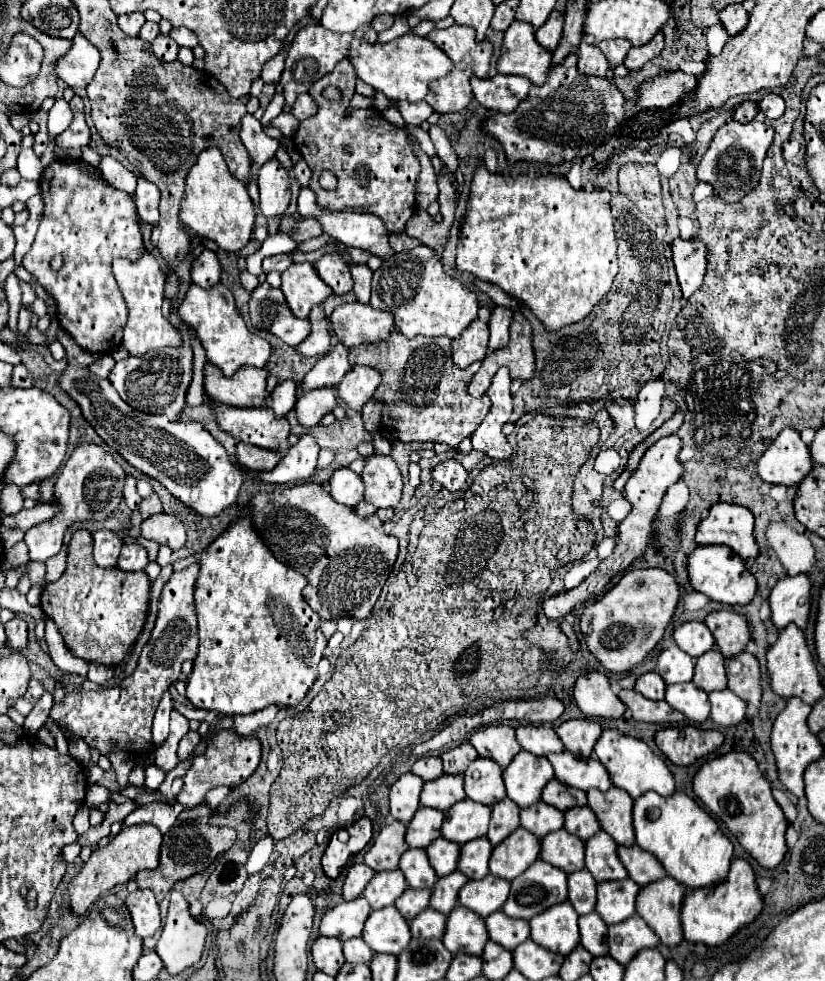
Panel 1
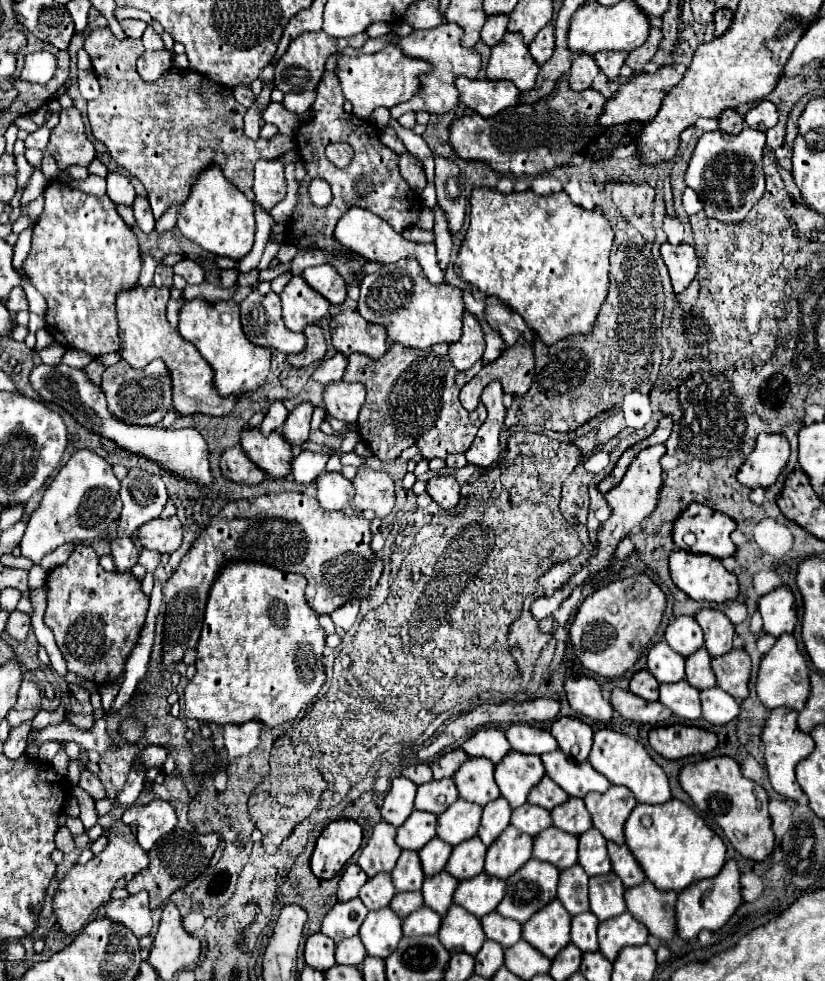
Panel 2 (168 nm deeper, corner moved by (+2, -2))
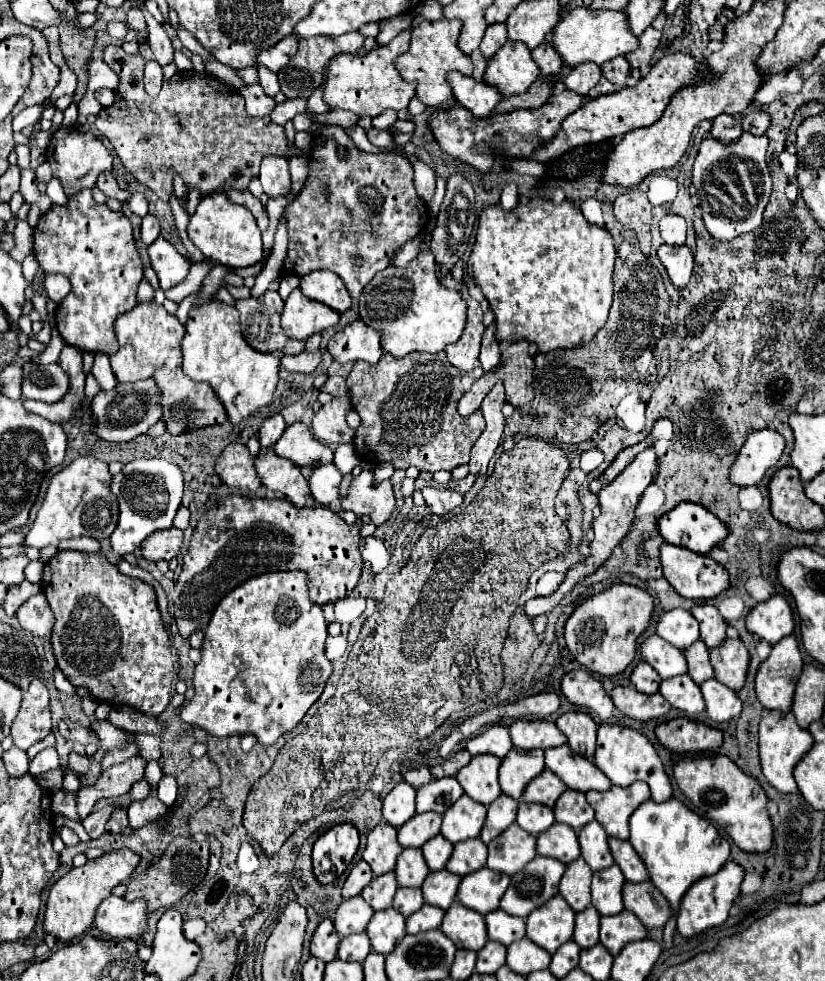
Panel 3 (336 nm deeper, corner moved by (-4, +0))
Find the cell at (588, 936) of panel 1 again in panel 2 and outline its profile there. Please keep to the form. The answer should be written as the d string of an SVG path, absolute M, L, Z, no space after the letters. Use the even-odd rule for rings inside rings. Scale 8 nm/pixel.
M584 912L580 916L574 916L572 920L572 944L576 944L582 952L596 952L598 950L598 920L592 916L592 912Z

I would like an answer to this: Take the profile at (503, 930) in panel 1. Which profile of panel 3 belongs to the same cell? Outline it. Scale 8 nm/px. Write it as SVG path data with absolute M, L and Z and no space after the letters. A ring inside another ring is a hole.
M494 910L490 914L484 916L486 920L486 930L488 930L488 940L496 940L504 946L508 946L514 940L524 938L526 934L526 922L524 918L518 916L510 916L504 910Z

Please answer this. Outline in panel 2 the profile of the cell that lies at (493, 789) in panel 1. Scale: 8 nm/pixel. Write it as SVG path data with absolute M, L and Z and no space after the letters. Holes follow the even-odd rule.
M486 758L466 760L456 772L454 782L460 796L478 806L486 806L490 800L500 796L500 790L494 782L494 764Z

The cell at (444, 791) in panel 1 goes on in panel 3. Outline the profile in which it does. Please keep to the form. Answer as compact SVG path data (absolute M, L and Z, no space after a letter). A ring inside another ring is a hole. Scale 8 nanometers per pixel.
M440 778L416 790L416 812L444 814L464 794L456 778Z

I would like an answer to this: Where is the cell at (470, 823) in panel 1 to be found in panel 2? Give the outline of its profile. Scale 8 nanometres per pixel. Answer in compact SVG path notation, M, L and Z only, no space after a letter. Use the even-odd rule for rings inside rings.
M458 798L444 814L438 816L438 836L456 846L468 838L474 838L480 828L482 806Z

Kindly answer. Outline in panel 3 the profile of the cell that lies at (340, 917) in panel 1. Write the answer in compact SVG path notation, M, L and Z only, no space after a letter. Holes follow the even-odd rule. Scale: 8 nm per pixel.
M356 896L356 898L344 900L338 906L338 910L334 914L334 926L340 936L362 932L362 930L366 930L372 914L374 914L374 910L370 910L366 900L362 896Z

